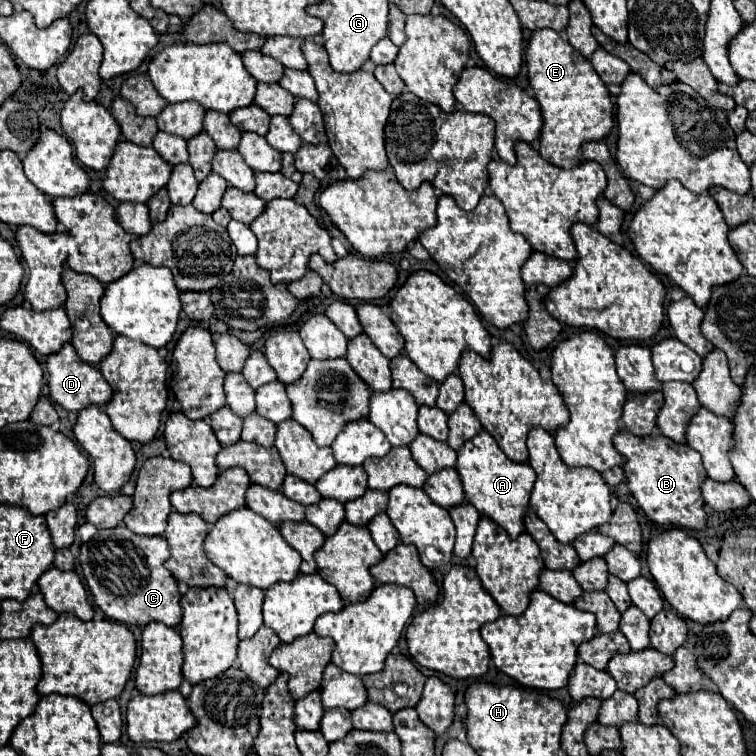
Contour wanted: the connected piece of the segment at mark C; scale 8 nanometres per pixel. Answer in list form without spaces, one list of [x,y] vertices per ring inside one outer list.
[[[119,525],[113,529],[101,529],[89,543],[83,543],[79,563],[93,601],[109,619],[141,627],[151,621],[177,627],[183,611],[177,581],[163,567],[169,555],[169,543],[163,537],[133,535],[125,525]]]

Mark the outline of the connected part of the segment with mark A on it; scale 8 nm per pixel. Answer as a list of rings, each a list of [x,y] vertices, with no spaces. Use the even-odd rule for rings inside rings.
[[[481,431],[457,451],[457,473],[461,475],[467,503],[481,515],[493,519],[511,539],[517,539],[525,531],[523,519],[529,511],[529,497],[535,483],[535,471],[527,463],[513,463],[507,459],[497,441],[487,435],[487,431]]]

